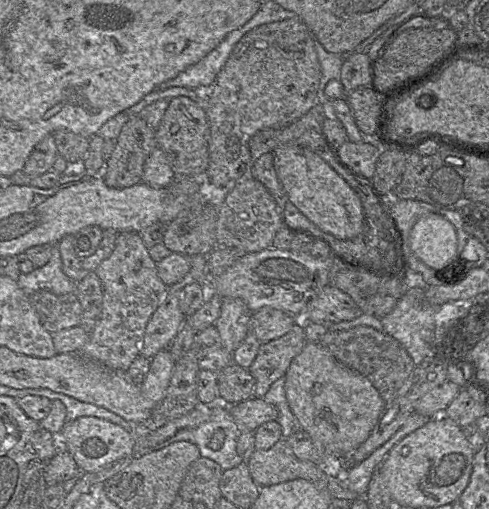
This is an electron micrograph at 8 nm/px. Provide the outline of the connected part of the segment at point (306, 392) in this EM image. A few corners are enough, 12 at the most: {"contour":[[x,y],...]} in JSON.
{"contour":[[305,343],[284,379],[297,423],[346,459],[385,408],[367,378]]}

